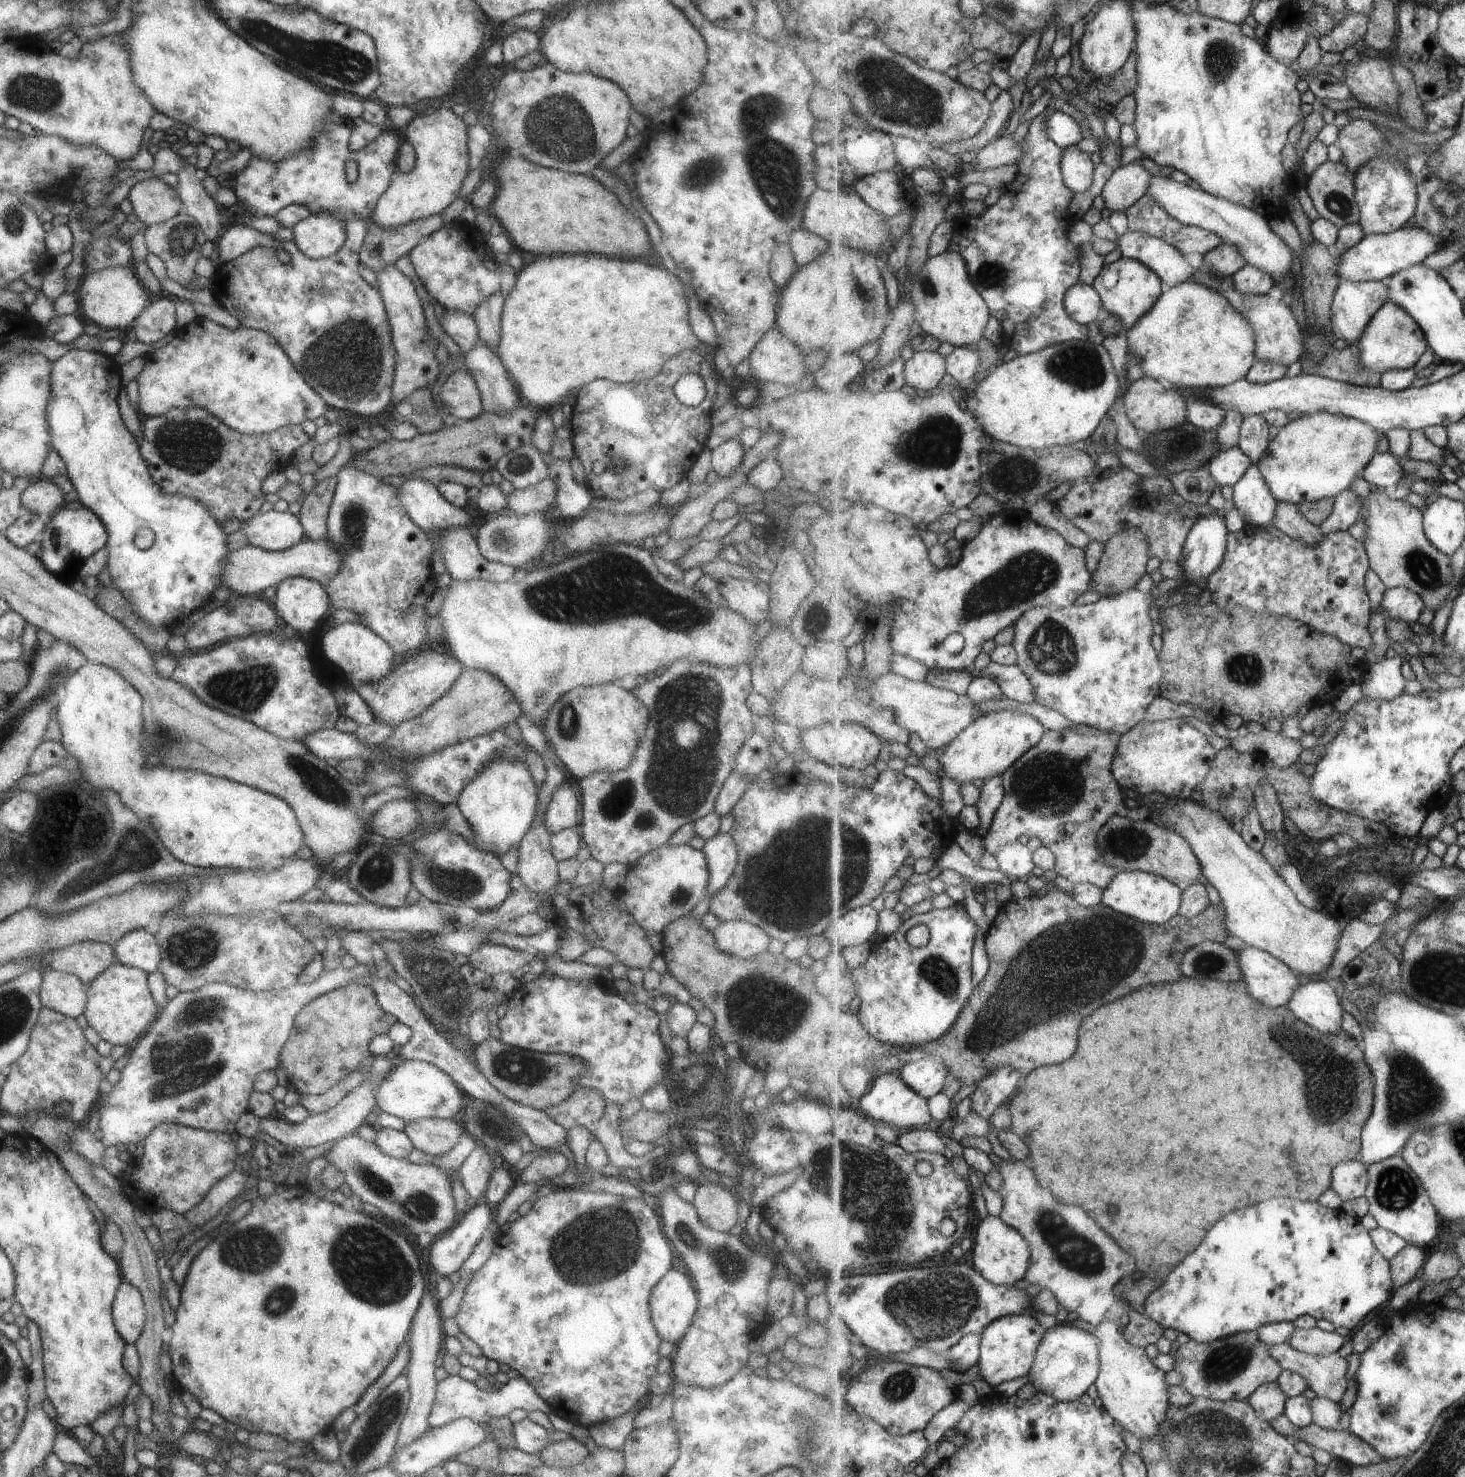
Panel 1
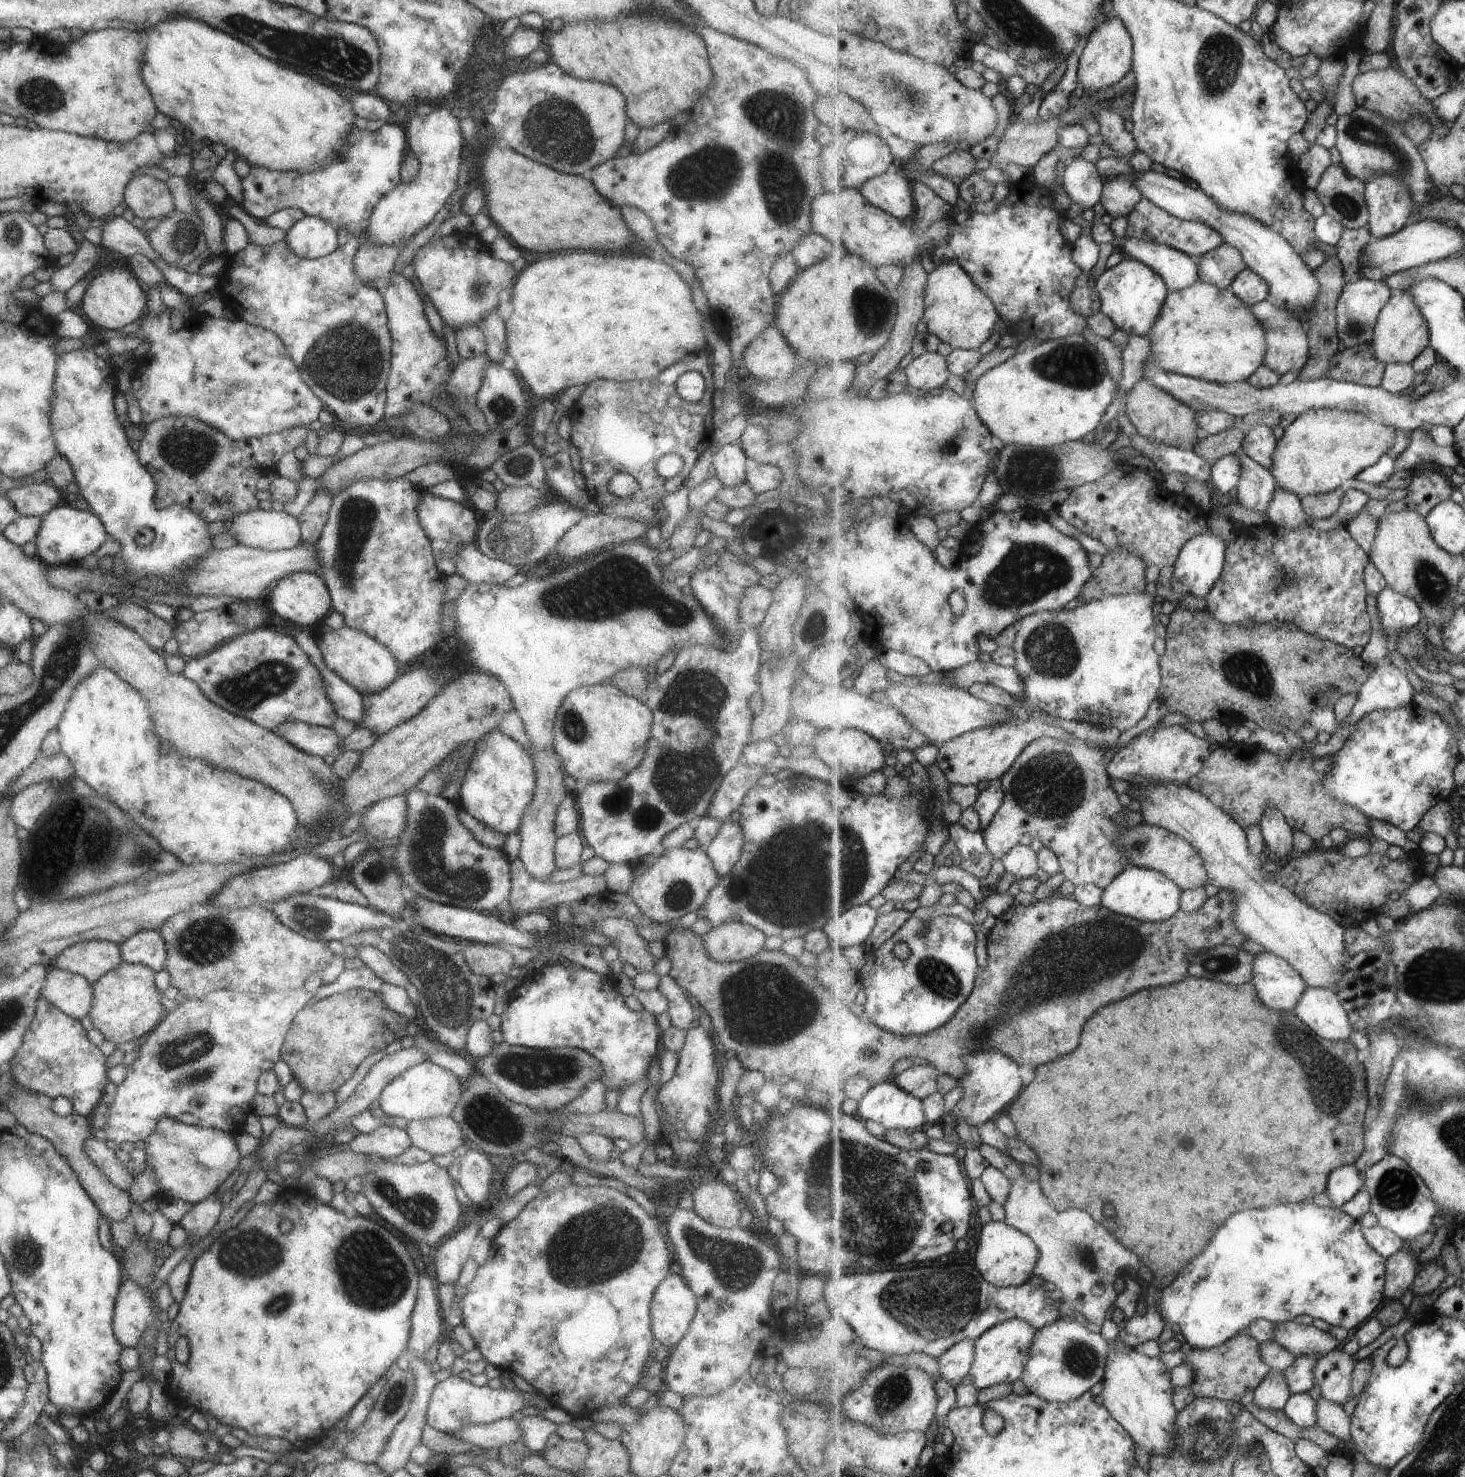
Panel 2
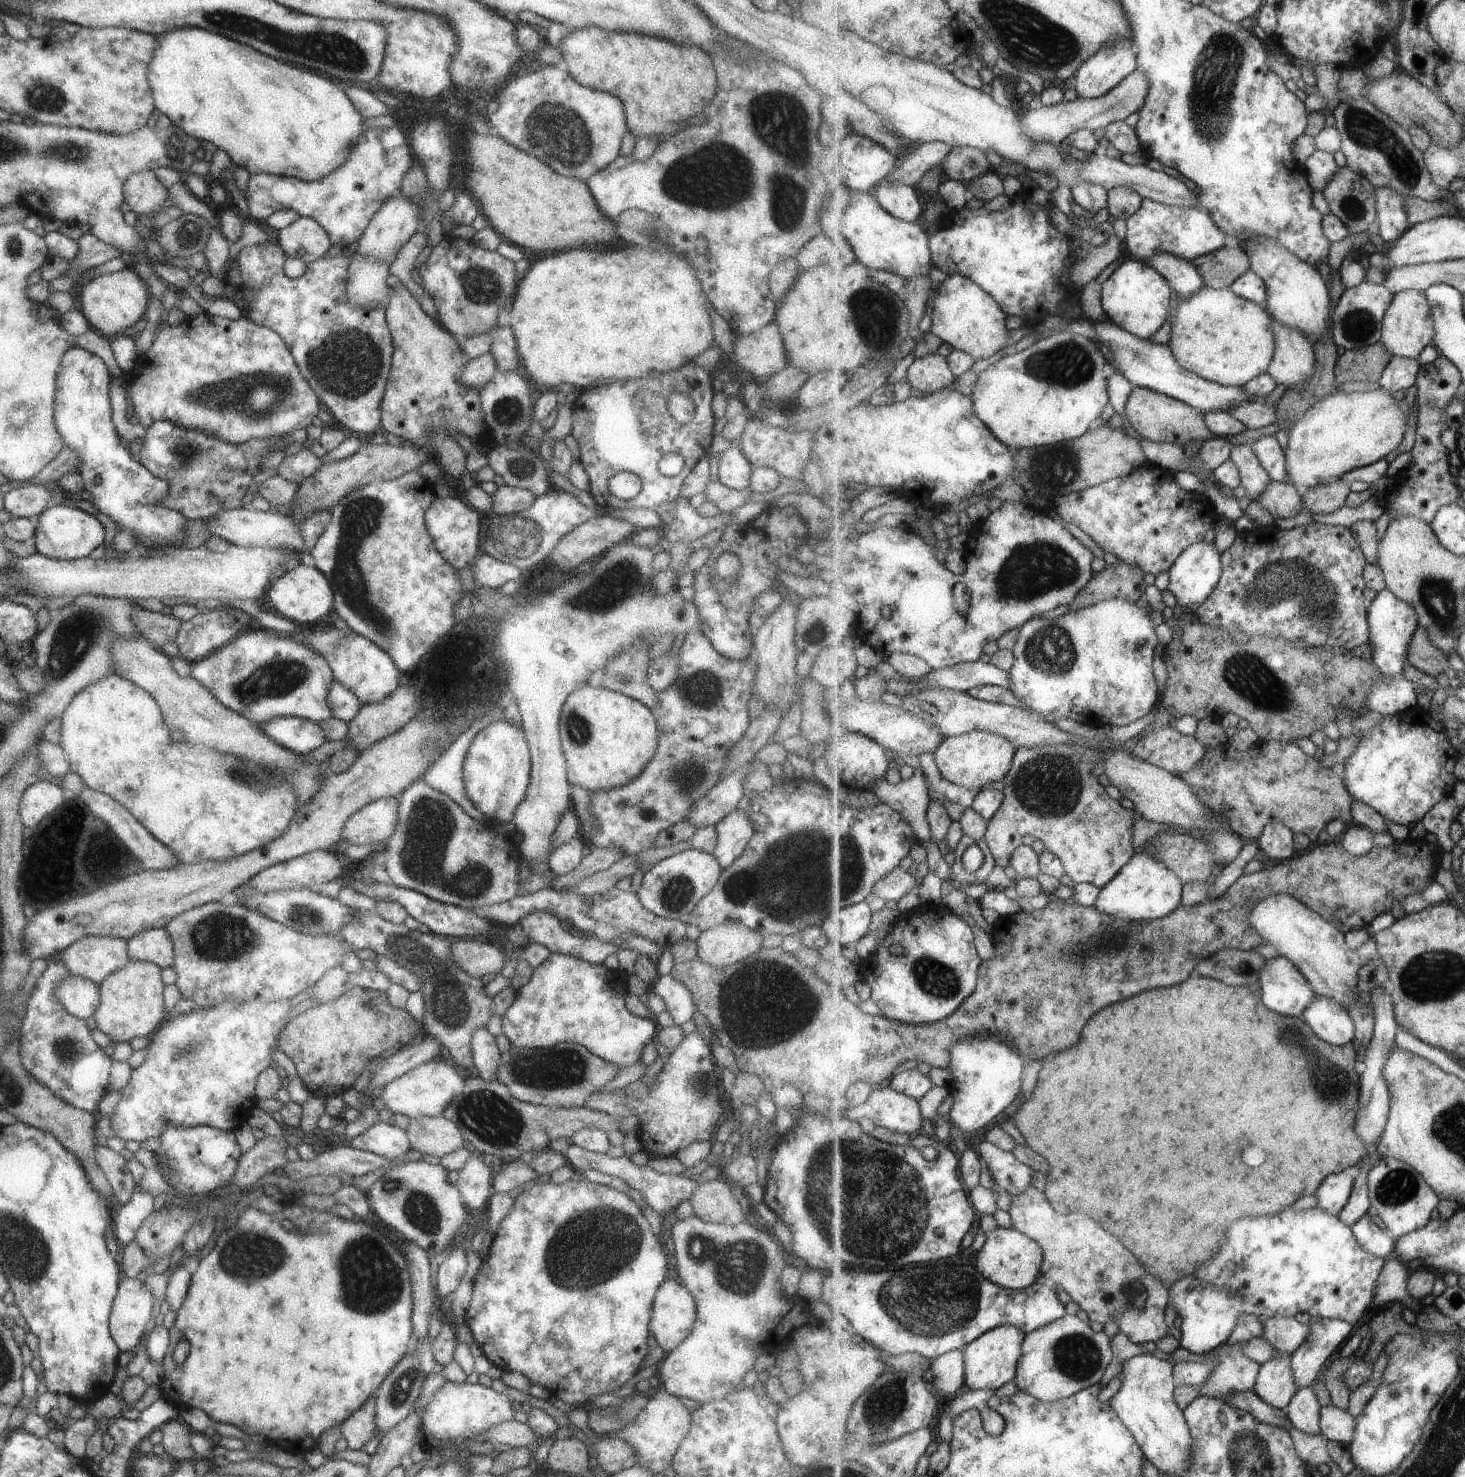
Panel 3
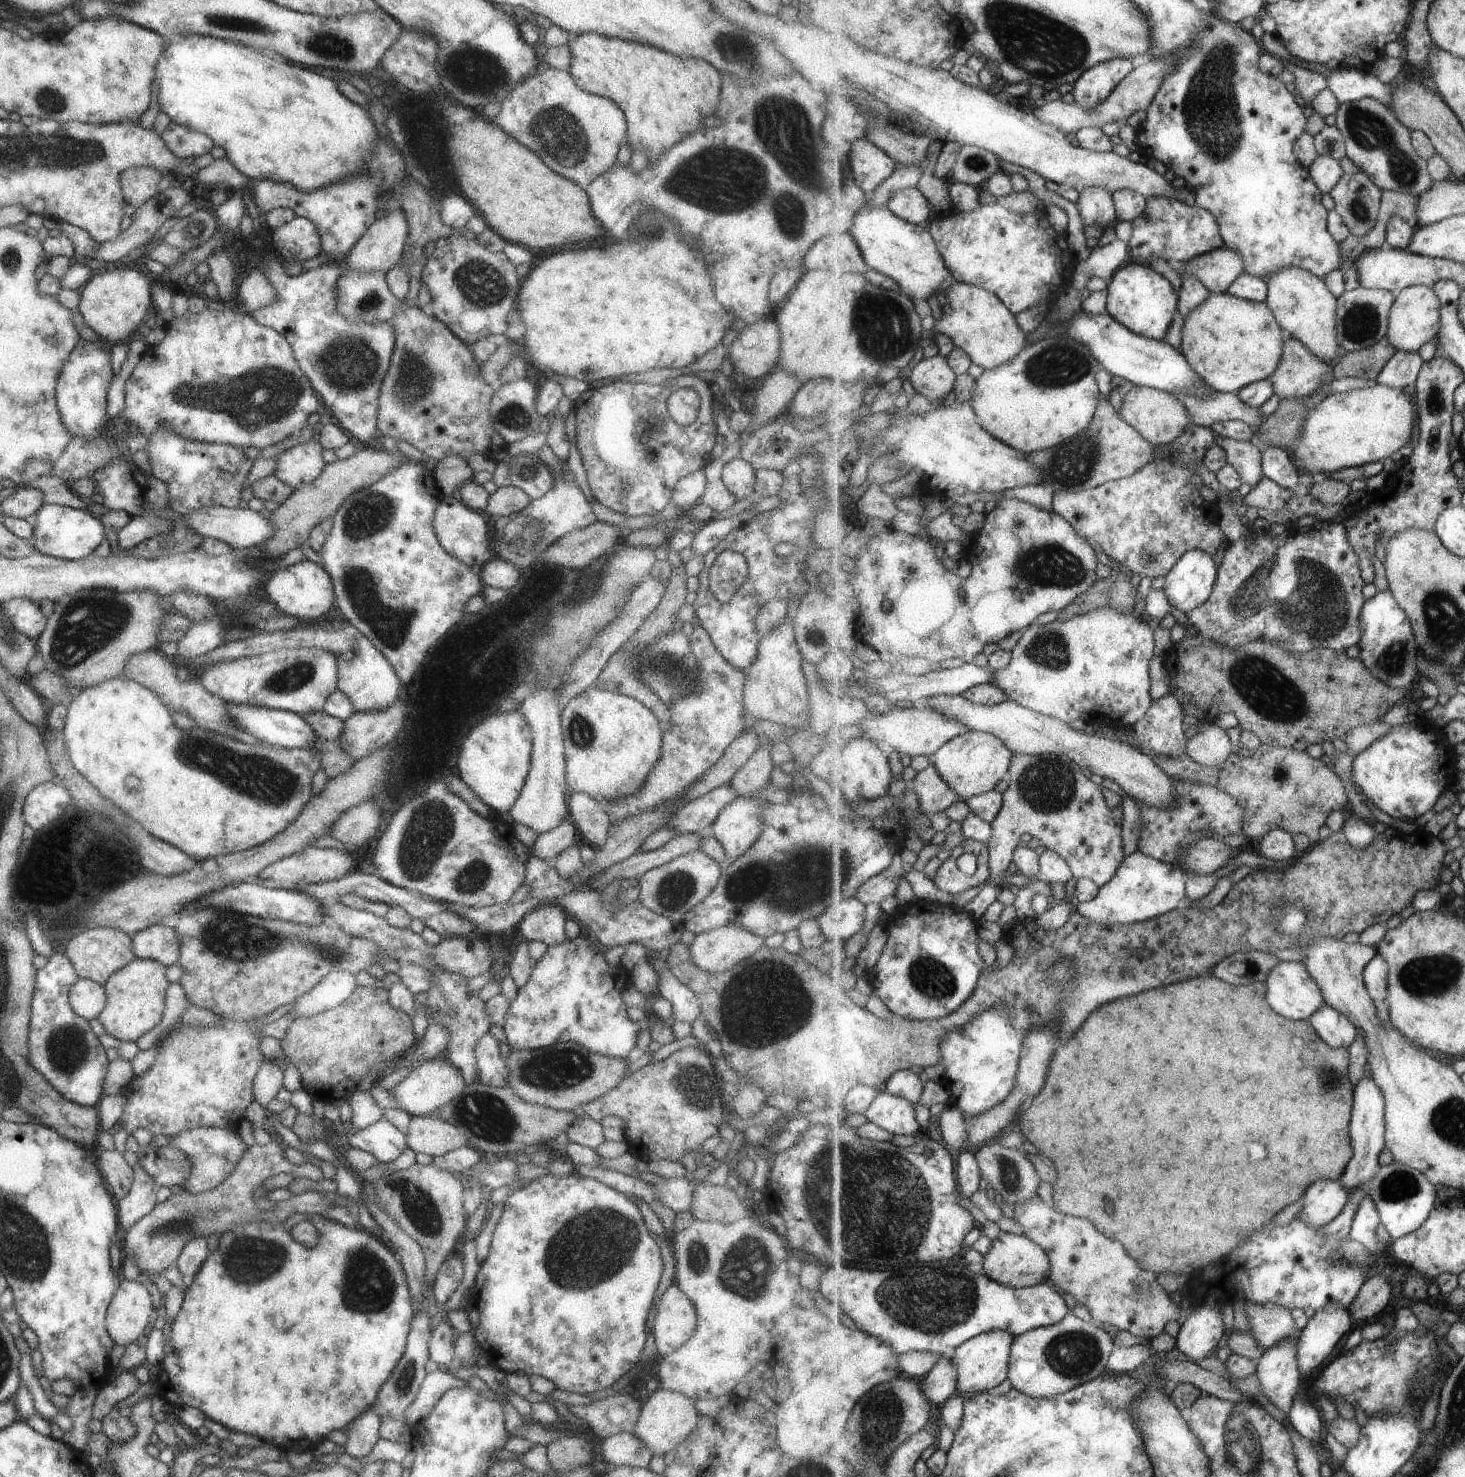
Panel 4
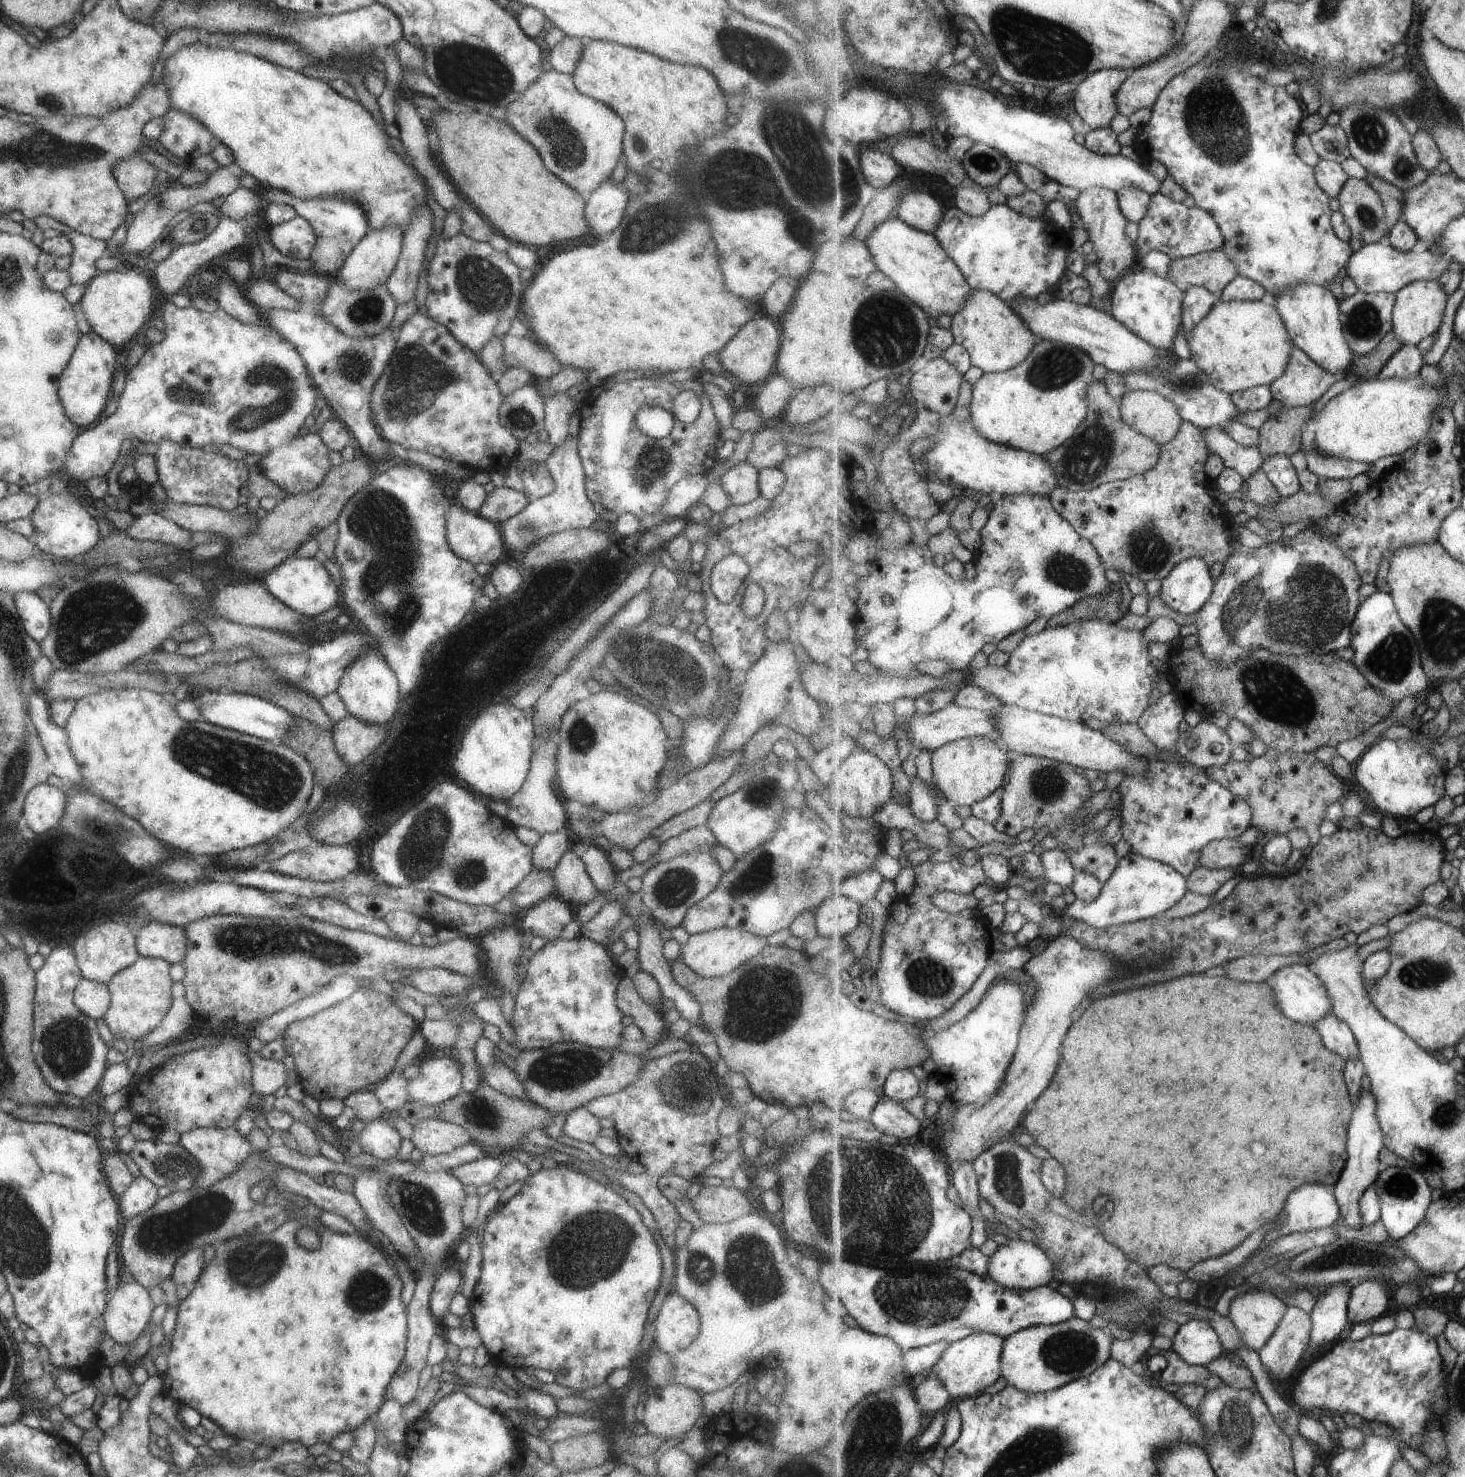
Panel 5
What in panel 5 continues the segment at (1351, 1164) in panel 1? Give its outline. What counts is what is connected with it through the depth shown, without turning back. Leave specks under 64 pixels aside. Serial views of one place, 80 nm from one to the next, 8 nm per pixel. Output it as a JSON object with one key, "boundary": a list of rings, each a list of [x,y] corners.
{"boundary":[[[1309,1184],[1289,1196],[1283,1216],[1267,1231],[1263,1240],[1268,1244],[1293,1232],[1333,1227],[1340,1216],[1334,1185]]]}

